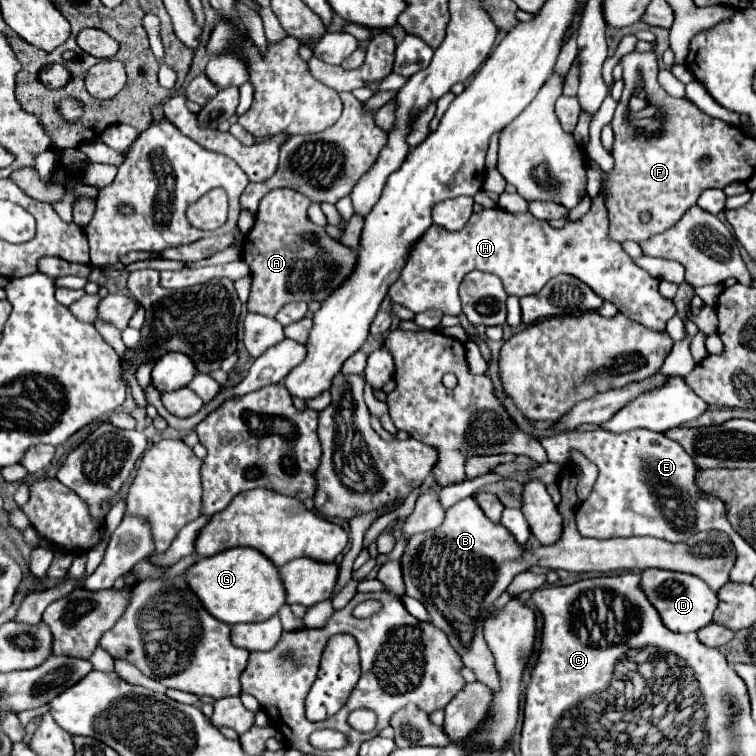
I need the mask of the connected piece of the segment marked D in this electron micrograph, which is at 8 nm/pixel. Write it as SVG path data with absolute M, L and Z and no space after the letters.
M661 569L643 571L643 591L647 593L655 609L659 609L663 623L675 633L691 633L703 629L713 621L713 613L719 605L717 593L711 591L699 577L677 571L661 571Z

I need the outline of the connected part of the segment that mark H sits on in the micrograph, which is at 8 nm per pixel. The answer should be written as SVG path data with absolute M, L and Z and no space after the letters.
M601 193L581 221L567 221L563 229L553 229L531 213L509 213L499 207L473 213L461 231L445 231L431 225L411 247L399 279L389 287L387 295L413 313L441 309L445 315L459 315L462 313L459 285L473 269L497 275L507 295L519 299L539 293L549 279L561 273L573 275L587 283L601 299L613 301L631 321L655 331L663 331L665 323L675 315L673 301L661 297L657 291L659 281L637 267L617 241L609 239L607 209Z

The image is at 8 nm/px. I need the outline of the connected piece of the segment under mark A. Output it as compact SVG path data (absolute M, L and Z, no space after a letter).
M273 189L261 199L259 211L255 215L255 225L245 235L245 241L243 241L243 259L249 263L251 277L253 277L251 295L247 301L247 307L251 313L263 313L267 317L275 317L277 311L289 301L305 301L305 303L325 301L353 273L357 263L357 251L333 239L325 231L325 227L311 223L307 217L309 205L311 201L295 189Z

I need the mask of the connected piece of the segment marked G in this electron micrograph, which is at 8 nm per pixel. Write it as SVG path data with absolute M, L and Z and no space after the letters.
M233 547L199 559L187 569L187 583L195 589L203 605L207 605L207 611L229 625L267 621L285 605L285 587L279 577L279 567L271 565L263 553L251 547Z

